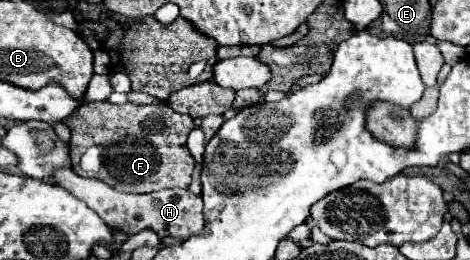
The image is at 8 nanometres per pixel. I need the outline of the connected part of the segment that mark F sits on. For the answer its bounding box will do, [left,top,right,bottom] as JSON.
[63,101,195,193]

